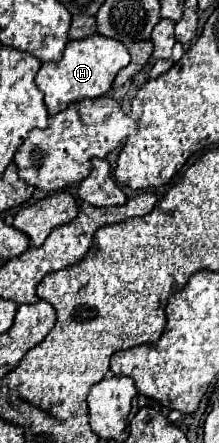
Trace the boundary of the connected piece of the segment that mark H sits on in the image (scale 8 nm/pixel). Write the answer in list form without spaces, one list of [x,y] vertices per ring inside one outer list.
[[[93,35],[93,37],[79,39],[79,41],[69,41],[59,63],[41,65],[41,69],[35,77],[35,83],[45,95],[45,105],[47,105],[49,115],[55,115],[55,113],[67,109],[75,101],[97,99],[97,97],[105,95],[111,89],[113,79],[119,73],[119,69],[123,69],[129,61],[131,61],[131,57],[123,43],[103,37],[103,35]]]

